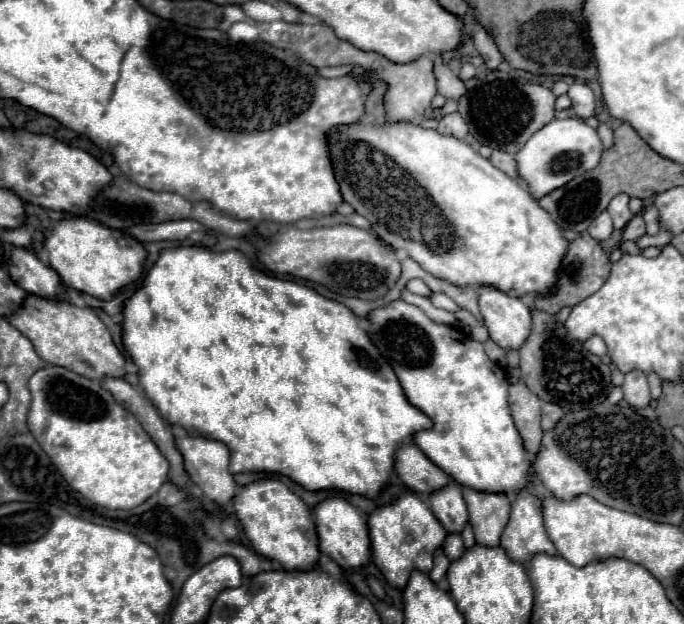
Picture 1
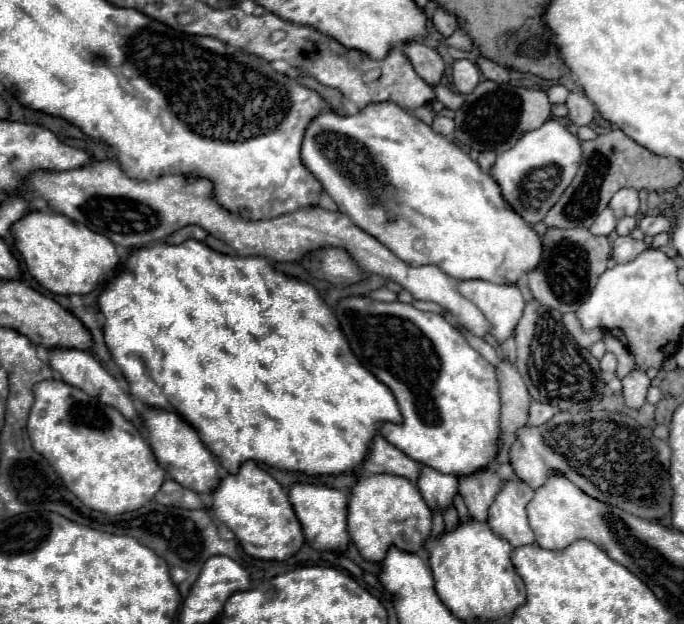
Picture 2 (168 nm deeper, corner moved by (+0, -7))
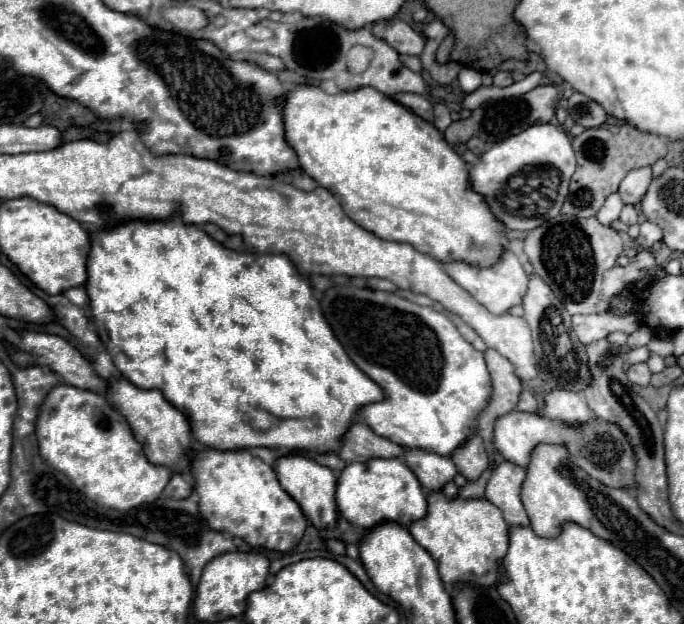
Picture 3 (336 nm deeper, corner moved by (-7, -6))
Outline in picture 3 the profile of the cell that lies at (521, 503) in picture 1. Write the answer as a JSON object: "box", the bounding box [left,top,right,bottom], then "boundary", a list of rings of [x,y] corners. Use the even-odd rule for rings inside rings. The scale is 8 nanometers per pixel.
{"box":[484,461,528,525],"boundary":[[[502,461],[492,469],[492,475],[486,483],[484,497],[492,501],[504,515],[508,525],[528,525],[524,505],[520,501],[520,485],[526,477],[526,471],[510,461]]]}

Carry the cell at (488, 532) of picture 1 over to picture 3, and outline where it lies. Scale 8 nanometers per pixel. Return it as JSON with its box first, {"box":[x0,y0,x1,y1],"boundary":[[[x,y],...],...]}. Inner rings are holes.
{"box":[452,431,488,479],"boundary":[[[476,431],[456,447],[456,451],[452,451],[452,461],[466,479],[478,479],[478,475],[488,467],[488,453]]]}

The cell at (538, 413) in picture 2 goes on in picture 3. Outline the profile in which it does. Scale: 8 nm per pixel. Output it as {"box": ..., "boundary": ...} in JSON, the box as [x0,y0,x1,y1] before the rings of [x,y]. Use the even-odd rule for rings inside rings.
{"box":[516,391,538,413],"boundary":[[[522,391],[520,393],[520,403],[516,405],[518,411],[526,411],[526,413],[538,413],[538,401],[530,391]]]}

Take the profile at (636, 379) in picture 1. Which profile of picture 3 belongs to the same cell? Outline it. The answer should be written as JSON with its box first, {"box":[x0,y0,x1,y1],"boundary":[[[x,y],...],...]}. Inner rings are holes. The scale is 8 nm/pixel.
{"box":[628,363,650,387],"boundary":[[[634,363],[634,365],[630,365],[630,369],[628,369],[628,379],[632,381],[632,383],[636,383],[636,385],[640,385],[640,387],[646,387],[646,385],[650,385],[650,369],[648,369],[648,365],[646,363]]]}

